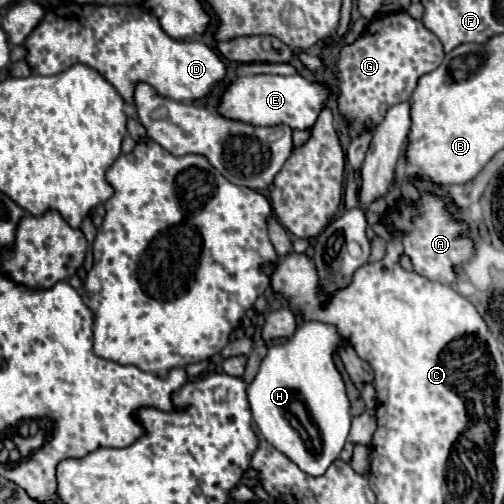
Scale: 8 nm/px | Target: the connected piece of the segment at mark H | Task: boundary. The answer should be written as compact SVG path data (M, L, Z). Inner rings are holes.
M307 320L289 340L269 348L255 380L247 386L247 400L261 438L309 476L323 476L339 458L351 428L345 380L333 360L341 344L333 324Z

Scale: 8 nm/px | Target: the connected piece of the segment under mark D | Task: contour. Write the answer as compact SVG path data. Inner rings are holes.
M66 2L56 7L49 7L45 11L43 22L25 40L25 46L29 50L27 62L35 74L43 74L43 76L59 74L71 68L73 64L81 62L95 68L109 84L115 86L115 90L127 102L133 100L133 88L137 82L151 84L165 98L171 98L177 102L193 102L209 96L211 90L227 76L227 66L209 46L197 40L191 40L191 42L173 40L163 32L159 20L153 14L137 6L93 6L93 4Z

